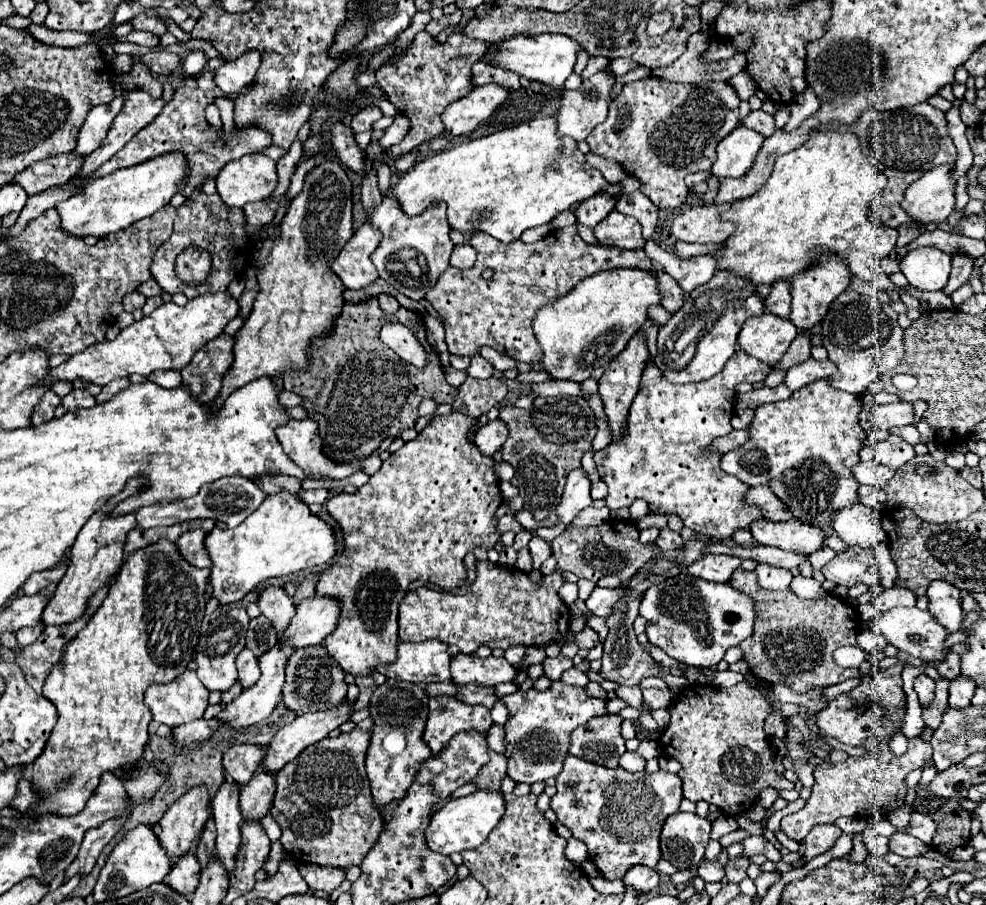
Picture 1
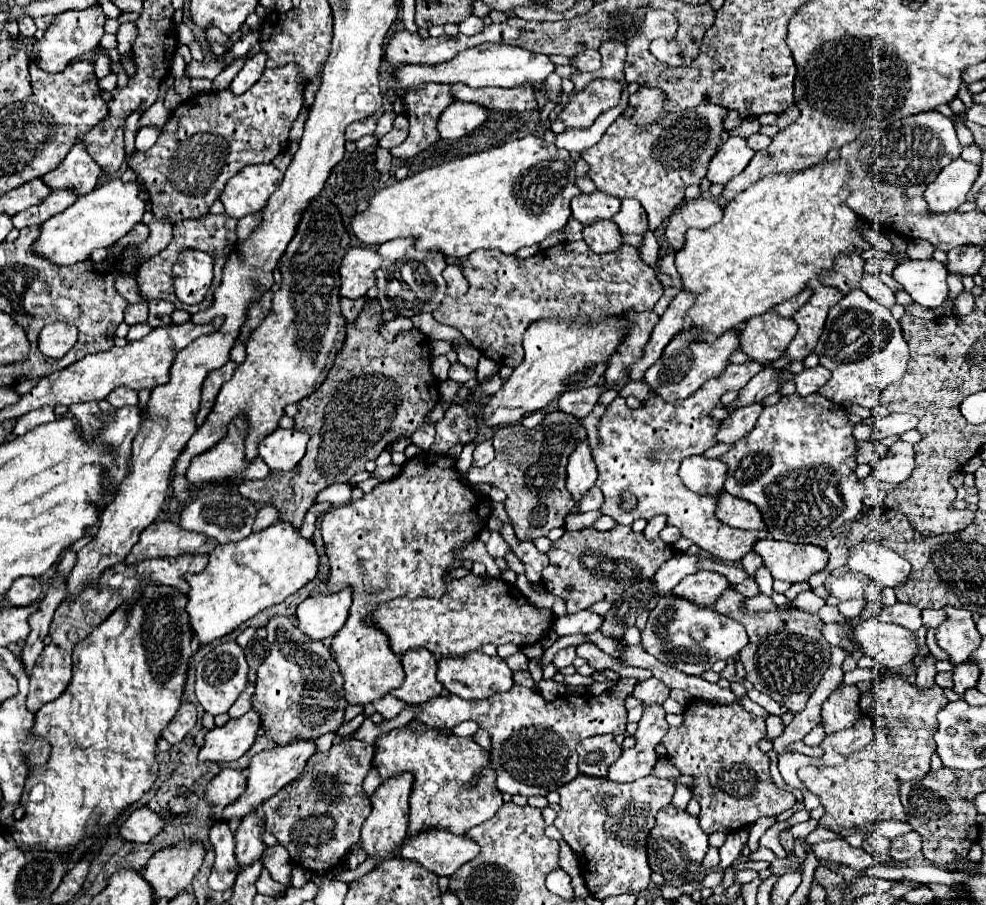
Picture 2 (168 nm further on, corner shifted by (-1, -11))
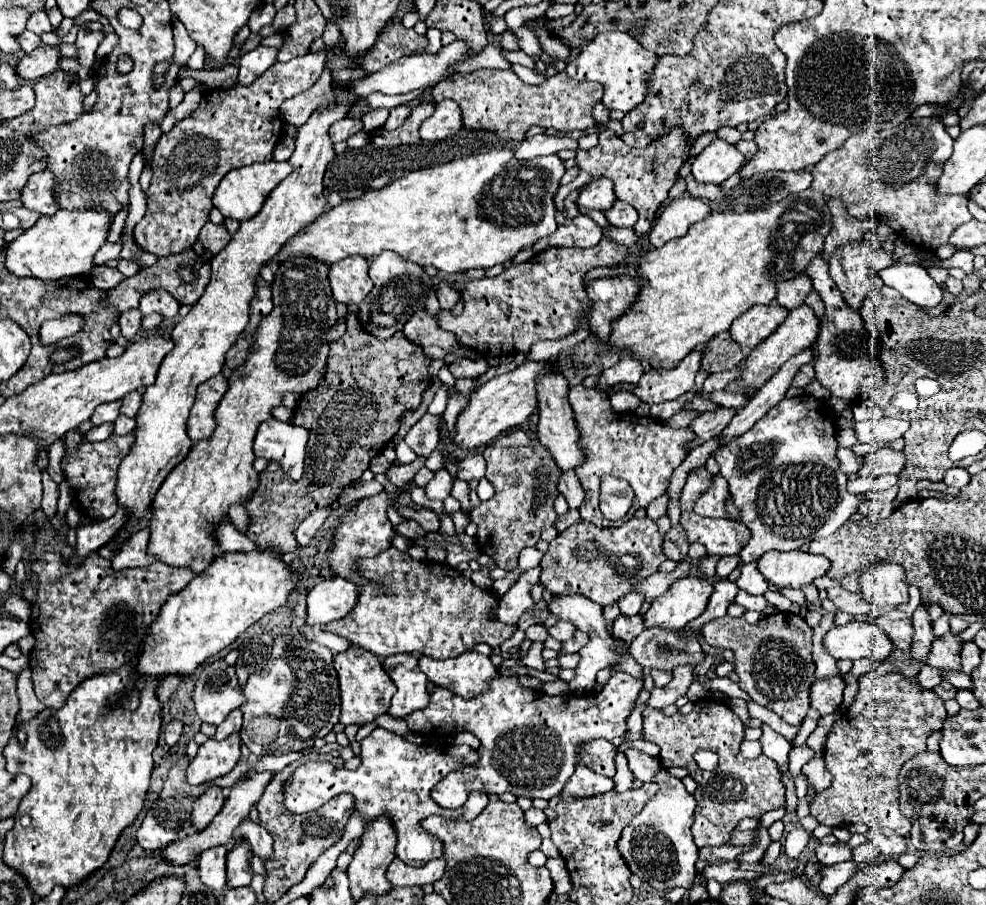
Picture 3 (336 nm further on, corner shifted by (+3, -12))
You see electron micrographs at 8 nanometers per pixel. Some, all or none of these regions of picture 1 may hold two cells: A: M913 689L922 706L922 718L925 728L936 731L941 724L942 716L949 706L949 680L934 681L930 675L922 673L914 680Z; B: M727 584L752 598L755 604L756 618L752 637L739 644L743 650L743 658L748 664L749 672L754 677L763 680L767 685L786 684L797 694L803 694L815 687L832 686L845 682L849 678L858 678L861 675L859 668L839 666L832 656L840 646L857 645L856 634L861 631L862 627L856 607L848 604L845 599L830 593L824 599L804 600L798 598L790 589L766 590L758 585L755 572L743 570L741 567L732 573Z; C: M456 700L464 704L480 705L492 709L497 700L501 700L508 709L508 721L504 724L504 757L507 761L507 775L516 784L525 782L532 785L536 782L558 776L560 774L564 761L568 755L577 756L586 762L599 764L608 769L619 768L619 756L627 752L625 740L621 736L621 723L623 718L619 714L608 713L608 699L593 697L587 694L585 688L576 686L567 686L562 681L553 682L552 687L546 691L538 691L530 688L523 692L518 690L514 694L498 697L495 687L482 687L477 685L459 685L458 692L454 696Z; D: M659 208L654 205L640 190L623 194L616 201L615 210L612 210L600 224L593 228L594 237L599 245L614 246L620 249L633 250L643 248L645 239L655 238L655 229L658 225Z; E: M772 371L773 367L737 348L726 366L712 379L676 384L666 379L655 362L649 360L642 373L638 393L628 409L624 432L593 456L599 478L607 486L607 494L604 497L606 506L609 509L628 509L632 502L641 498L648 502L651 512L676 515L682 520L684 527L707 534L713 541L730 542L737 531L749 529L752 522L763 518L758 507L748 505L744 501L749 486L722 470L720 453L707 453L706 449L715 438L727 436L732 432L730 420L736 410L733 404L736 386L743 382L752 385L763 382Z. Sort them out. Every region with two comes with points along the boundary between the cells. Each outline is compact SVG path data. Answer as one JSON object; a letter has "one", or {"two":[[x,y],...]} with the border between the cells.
{"A":{"two":[[935,682],[932,698],[927,704],[922,706]]},"B":"one","C":{"two":[[609,713],[591,717],[571,732],[570,745],[567,750],[569,754]]},"D":{"two":[[615,210],[630,215],[639,224],[641,235],[644,239]]},"E":"one"}

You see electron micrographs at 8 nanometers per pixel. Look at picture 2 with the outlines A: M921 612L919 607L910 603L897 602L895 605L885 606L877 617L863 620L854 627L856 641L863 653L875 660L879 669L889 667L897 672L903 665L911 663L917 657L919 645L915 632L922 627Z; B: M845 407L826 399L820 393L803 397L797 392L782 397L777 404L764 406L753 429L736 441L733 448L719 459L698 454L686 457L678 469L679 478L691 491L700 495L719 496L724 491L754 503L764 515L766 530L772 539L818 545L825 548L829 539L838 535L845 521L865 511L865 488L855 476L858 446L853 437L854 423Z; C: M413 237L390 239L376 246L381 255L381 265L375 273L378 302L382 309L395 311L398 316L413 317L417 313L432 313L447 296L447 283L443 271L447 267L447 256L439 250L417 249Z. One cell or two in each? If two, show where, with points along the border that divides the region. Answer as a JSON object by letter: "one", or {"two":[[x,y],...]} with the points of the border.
{"A":{"two":[[876,618],[900,624],[914,632]]},"B":{"two":[[720,458],[727,468],[723,483],[724,489]]},"C":"one"}

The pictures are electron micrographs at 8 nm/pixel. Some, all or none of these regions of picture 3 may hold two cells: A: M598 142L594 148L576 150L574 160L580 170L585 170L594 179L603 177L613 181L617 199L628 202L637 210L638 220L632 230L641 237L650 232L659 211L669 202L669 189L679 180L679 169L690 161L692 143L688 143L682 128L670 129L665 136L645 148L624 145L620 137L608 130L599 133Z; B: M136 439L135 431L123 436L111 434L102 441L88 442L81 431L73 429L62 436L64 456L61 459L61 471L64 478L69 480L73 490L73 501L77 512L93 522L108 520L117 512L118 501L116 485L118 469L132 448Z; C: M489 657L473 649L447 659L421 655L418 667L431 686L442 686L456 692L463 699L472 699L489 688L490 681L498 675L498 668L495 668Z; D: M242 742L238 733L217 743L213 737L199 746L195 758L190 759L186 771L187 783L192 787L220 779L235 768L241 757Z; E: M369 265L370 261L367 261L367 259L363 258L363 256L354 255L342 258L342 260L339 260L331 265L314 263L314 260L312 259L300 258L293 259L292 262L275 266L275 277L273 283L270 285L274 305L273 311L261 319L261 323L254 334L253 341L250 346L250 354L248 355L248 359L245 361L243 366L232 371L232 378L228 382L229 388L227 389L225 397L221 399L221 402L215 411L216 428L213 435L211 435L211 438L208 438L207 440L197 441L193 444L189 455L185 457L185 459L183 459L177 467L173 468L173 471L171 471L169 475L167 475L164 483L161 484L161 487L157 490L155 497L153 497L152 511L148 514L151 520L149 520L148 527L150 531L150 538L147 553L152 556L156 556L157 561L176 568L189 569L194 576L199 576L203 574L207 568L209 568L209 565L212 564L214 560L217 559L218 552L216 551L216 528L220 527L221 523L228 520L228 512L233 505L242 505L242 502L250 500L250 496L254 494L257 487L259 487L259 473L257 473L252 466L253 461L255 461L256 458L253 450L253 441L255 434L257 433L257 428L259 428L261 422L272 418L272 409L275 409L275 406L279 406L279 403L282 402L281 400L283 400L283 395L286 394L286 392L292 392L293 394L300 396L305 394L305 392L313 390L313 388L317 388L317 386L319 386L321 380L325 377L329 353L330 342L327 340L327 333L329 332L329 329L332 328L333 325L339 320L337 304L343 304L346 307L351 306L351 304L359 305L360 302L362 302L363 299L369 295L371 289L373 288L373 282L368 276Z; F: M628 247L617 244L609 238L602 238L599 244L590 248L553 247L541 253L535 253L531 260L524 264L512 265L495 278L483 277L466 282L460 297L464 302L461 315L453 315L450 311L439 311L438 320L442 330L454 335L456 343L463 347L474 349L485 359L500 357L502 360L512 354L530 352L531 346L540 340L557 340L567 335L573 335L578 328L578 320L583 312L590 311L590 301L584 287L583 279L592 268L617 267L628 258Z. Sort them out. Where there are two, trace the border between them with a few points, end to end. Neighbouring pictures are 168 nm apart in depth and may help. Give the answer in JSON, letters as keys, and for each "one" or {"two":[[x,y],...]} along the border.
{"A":"one","B":"one","C":"one","D":"one","E":{"two":[[328,265],[329,293],[337,303]]},"F":"one"}

